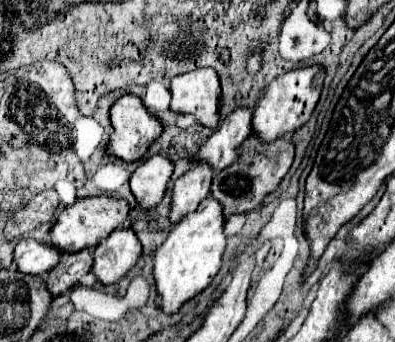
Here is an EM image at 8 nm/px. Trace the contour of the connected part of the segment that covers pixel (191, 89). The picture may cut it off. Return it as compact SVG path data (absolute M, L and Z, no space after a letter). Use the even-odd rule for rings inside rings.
M198 68L172 78L170 108L194 114L200 124L216 128L220 120L220 78L212 68Z

